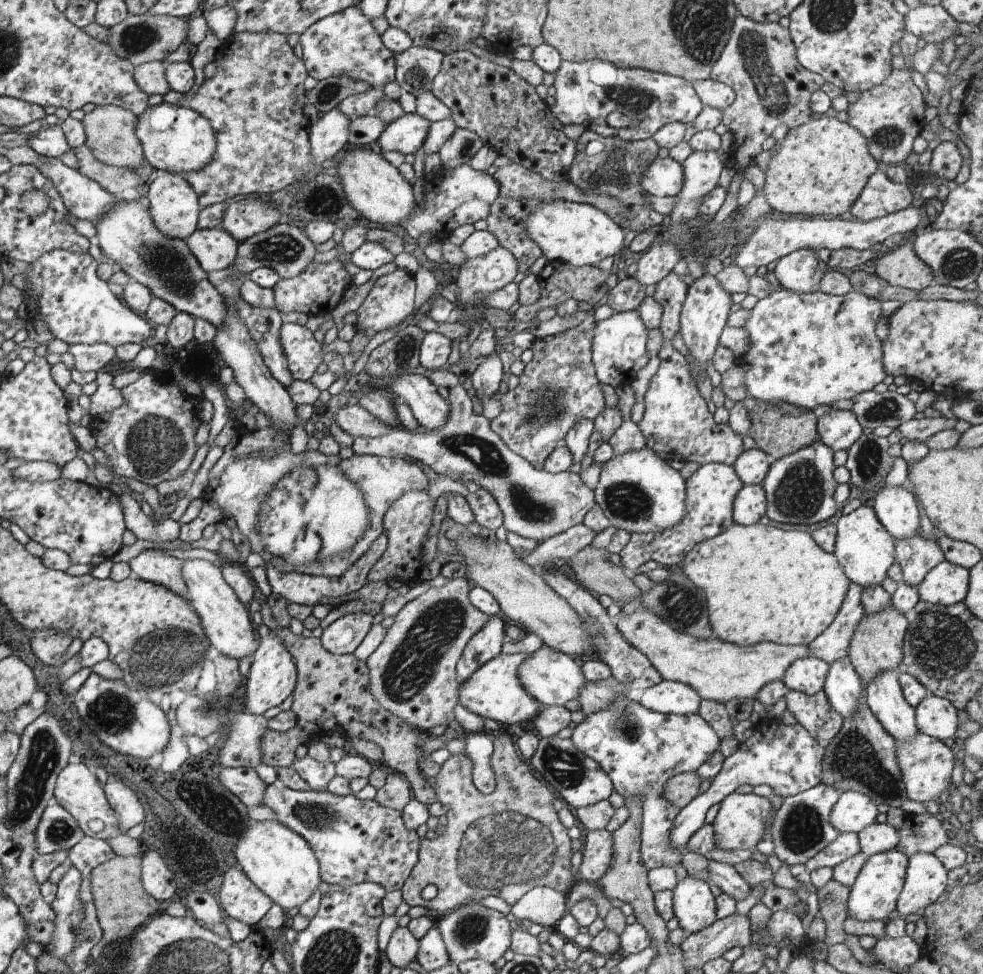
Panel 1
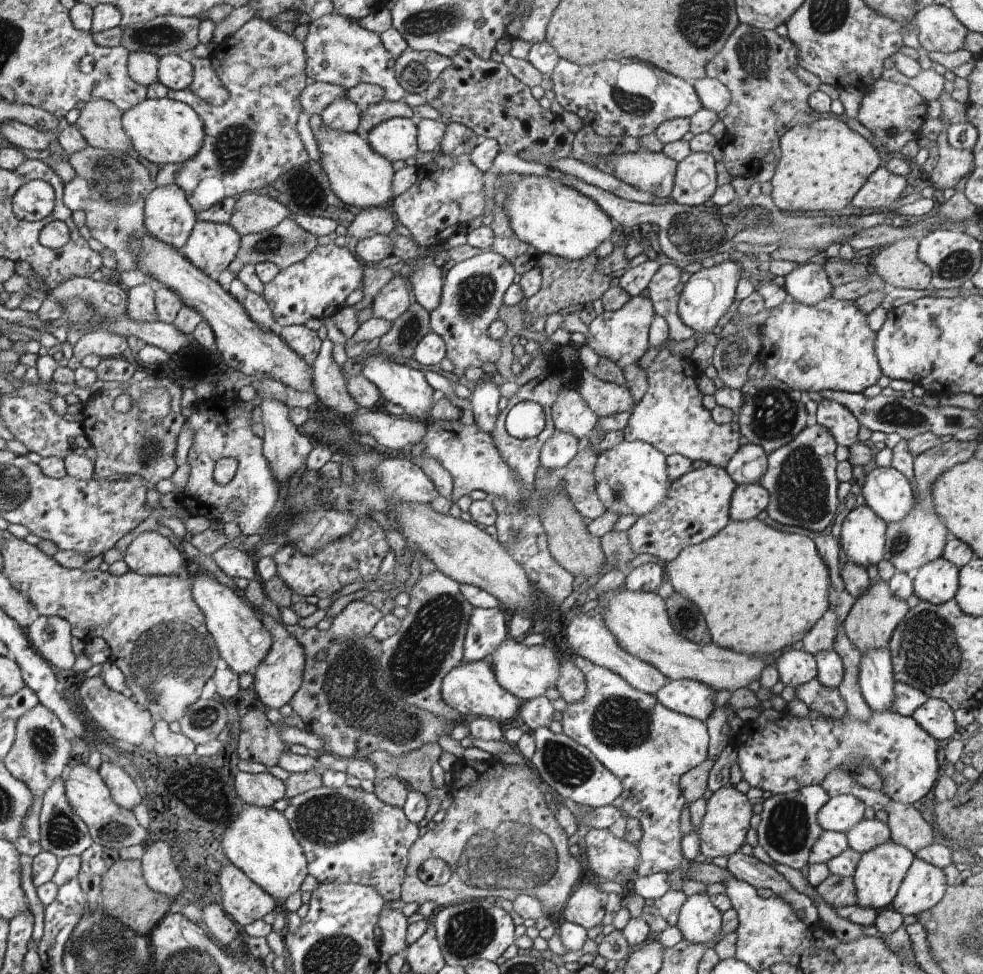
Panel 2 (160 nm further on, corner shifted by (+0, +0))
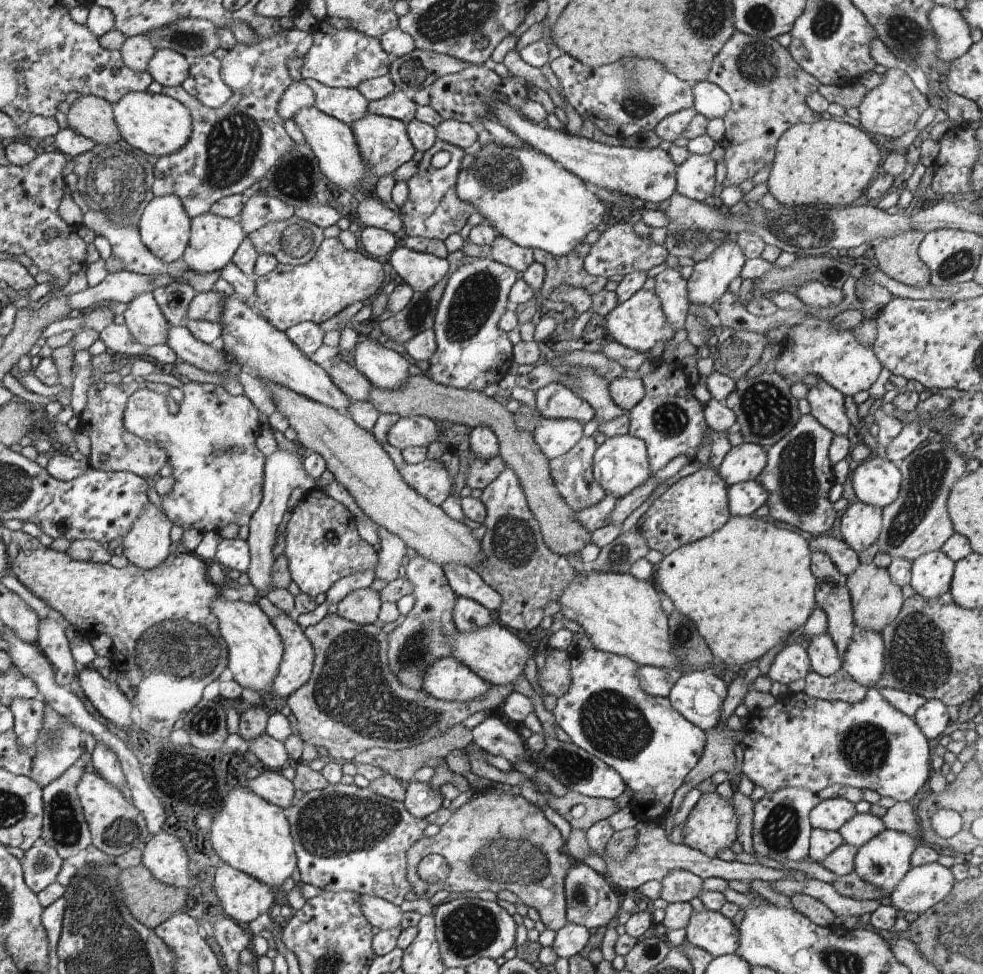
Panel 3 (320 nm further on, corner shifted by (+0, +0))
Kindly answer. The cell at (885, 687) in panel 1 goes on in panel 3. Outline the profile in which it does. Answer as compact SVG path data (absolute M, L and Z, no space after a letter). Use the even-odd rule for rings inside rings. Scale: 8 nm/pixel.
M853 626L853 633L843 654L842 670L856 682L870 687L878 684L886 664L886 650L880 633Z

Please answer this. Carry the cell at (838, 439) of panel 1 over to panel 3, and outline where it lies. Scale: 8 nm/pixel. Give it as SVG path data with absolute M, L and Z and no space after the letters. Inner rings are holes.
M817 378L816 386L809 389L807 400L814 418L835 435L846 435L850 421L844 408L845 396L824 379Z

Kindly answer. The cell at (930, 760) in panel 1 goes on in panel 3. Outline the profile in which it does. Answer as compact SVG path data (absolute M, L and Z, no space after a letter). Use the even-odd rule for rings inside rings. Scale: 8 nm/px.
M876 686L870 687L865 692L862 700L852 704L846 701L827 701L824 699L810 698L804 691L799 693L788 692L787 694L778 696L775 704L772 704L767 709L760 709L751 713L748 724L745 724L742 730L745 731L743 741L740 743L743 747L742 773L746 774L754 782L755 786L762 786L767 793L776 792L779 788L798 787L799 789L808 789L818 794L823 788L839 784L842 786L856 787L860 790L870 789L871 791L876 791L880 796L892 796L897 802L900 802L912 800L922 790L922 786L926 784L926 780L929 780L932 776L932 755L930 754L928 739L922 734L915 719L896 710L882 696L880 688Z

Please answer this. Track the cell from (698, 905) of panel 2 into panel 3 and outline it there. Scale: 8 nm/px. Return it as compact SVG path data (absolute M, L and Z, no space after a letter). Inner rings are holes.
M720 911L693 912L687 932L687 942L707 950L713 957L737 951L739 929Z

